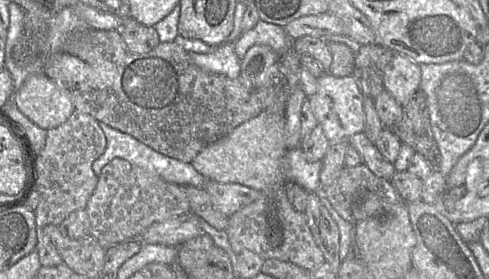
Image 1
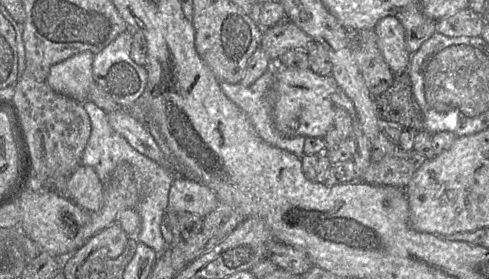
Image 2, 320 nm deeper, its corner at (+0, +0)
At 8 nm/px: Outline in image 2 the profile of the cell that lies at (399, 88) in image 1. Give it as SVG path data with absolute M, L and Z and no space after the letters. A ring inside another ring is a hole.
M393 16L382 18L374 27L377 46L394 75L408 70L411 54L406 49L405 32Z

